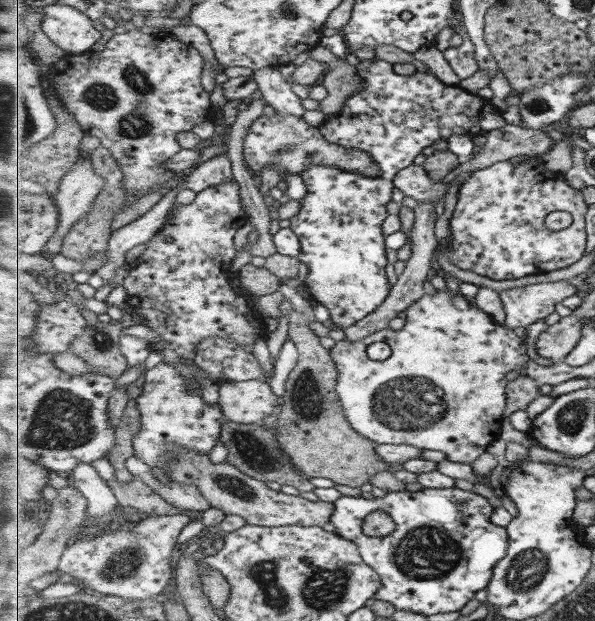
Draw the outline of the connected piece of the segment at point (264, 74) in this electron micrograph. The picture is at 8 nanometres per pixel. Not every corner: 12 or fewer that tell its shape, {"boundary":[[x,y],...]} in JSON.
{"boundary":[[280,67],[255,71],[257,84],[276,112],[306,114]]}

